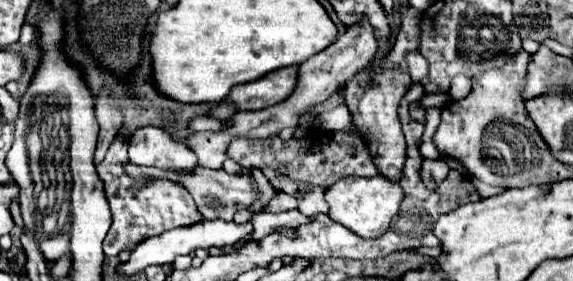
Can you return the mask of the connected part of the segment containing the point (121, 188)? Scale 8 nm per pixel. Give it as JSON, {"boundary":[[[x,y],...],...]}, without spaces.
{"boundary":[[[116,138],[112,146],[108,148],[106,158],[96,166],[98,176],[104,182],[104,192],[110,204],[110,212],[112,212],[112,226],[104,238],[106,256],[118,256],[122,248],[132,250],[144,238],[158,236],[166,230],[174,230],[180,226],[192,226],[202,220],[202,216],[198,216],[198,208],[194,200],[190,198],[184,186],[178,186],[176,182],[166,182],[166,180],[134,182],[126,178],[126,172],[122,170],[126,162],[128,162],[126,142],[122,138]]]}

